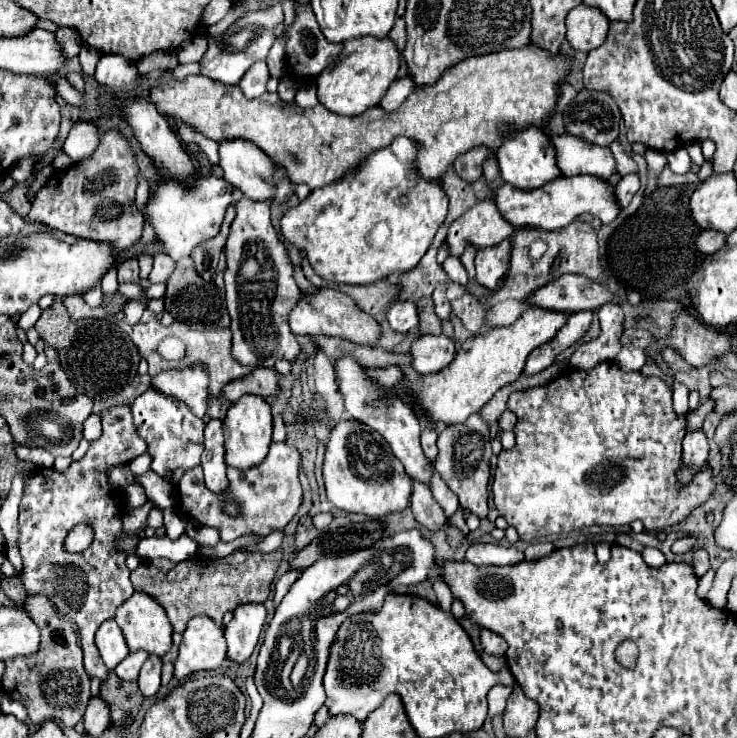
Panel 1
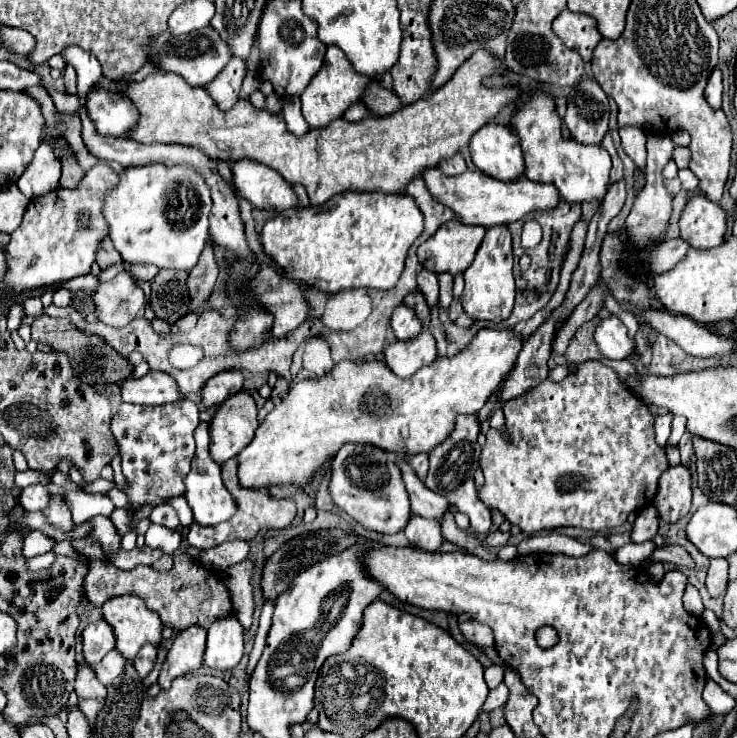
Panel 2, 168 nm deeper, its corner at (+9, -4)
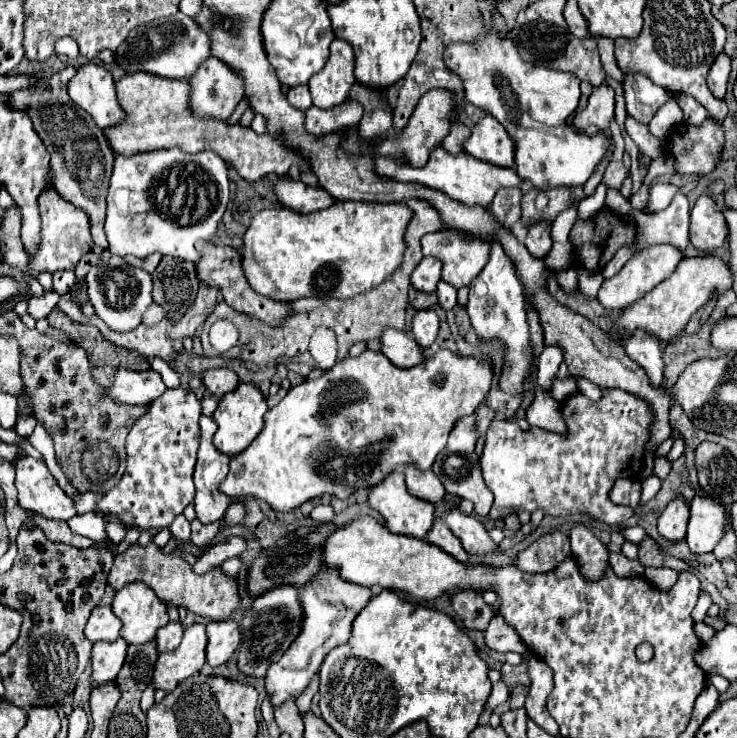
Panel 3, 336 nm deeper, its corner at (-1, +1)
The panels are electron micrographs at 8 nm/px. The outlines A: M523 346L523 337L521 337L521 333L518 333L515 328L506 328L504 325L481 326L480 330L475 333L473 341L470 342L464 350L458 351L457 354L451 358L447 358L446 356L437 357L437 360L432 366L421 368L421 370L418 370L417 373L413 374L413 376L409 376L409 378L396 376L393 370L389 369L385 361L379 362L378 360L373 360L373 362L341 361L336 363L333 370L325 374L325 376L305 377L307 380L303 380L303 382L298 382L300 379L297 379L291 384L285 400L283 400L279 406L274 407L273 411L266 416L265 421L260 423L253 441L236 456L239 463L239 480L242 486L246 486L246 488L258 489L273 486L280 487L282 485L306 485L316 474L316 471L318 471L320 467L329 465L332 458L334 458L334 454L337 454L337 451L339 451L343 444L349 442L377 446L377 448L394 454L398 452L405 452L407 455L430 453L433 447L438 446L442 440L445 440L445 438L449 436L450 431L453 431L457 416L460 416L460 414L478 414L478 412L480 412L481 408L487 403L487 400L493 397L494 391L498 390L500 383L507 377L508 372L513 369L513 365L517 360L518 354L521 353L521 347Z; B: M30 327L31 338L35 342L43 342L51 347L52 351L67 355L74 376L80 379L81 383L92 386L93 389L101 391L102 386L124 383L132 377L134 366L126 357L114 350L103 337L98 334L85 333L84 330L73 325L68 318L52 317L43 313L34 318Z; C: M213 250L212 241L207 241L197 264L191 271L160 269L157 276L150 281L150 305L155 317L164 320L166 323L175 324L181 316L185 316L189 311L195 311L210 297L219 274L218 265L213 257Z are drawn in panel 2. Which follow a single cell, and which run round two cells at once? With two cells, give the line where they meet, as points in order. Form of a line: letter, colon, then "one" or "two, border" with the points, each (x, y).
A: one
B: one
C: two, border (188, 271), (186, 284), (190, 310)

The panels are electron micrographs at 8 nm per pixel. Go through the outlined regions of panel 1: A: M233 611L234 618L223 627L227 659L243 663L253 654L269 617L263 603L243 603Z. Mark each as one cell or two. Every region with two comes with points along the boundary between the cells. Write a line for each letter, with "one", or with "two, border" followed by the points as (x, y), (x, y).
A: one

